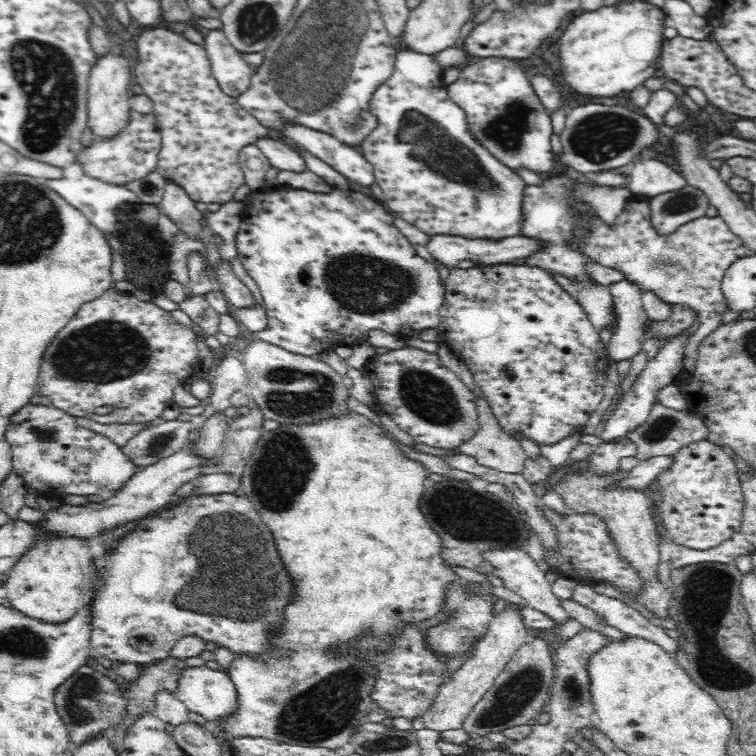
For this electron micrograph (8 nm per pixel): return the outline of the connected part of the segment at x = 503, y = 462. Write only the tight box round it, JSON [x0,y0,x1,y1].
[411,396,528,474]

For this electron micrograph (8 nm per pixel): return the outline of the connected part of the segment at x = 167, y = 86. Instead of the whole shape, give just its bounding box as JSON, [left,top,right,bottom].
[134,27,267,206]

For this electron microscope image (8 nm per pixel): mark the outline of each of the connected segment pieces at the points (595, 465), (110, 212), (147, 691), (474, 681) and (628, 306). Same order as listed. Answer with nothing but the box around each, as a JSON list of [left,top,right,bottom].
[[587,439,636,475],[44,161,142,233],[126,655,186,718],[422,604,530,733],[608,282,650,362]]

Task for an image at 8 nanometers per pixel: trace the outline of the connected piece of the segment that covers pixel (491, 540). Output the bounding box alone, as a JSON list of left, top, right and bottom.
[420,478,525,569]

